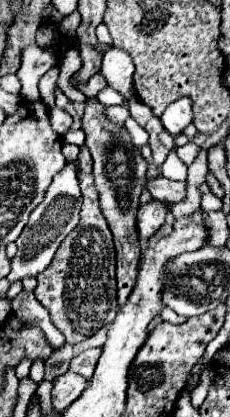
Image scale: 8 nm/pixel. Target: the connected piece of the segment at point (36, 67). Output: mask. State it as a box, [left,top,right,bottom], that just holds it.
[17,45,59,99]

